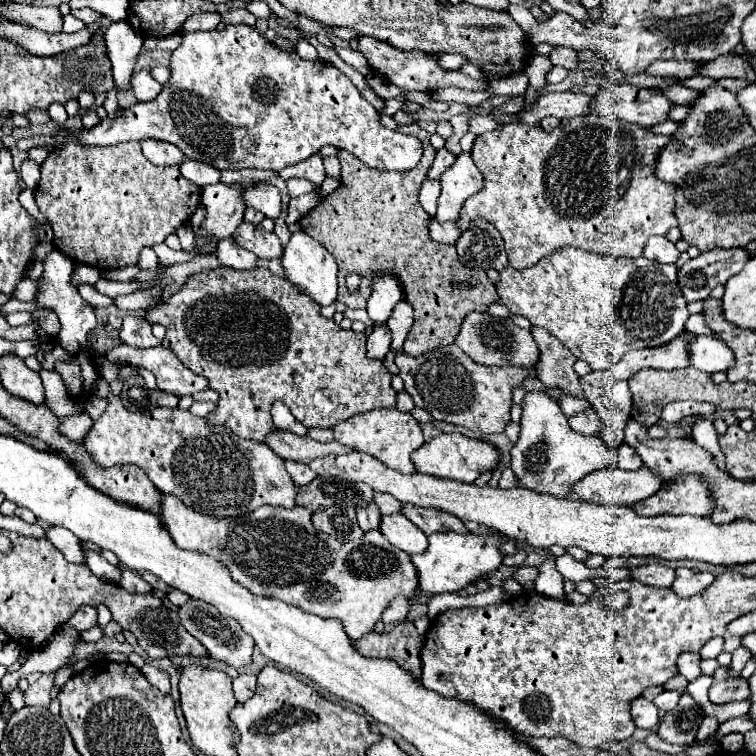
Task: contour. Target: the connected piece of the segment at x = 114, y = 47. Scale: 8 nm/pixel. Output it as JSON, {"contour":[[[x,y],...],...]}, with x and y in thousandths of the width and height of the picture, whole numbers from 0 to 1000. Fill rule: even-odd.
{"contour":[[[167,26],[146,29],[146,34],[138,42],[143,77],[148,82],[148,95],[153,106],[156,119],[172,119],[175,116],[175,95],[180,87],[180,77],[188,66],[188,48],[175,40],[175,34]]]}

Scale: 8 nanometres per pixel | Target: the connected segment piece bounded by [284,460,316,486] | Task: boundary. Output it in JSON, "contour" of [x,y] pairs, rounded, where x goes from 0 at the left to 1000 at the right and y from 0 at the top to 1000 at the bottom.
{"contour":[[[378,608],[376,611],[378,614],[378,622],[381,622],[381,627],[386,630],[386,635],[392,638],[392,640],[397,640],[397,643],[405,643],[405,640],[410,640],[415,632],[418,632],[418,624],[413,624],[407,616],[402,616],[402,614],[392,614],[392,611],[386,611],[386,608]]]}

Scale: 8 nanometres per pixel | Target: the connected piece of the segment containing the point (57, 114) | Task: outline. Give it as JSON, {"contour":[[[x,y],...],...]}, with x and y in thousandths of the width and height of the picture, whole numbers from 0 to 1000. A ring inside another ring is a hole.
{"contour":[[[69,138],[69,143],[63,143],[63,151],[66,151],[66,159],[74,161],[77,167],[82,167],[90,159],[90,151],[82,138]]]}

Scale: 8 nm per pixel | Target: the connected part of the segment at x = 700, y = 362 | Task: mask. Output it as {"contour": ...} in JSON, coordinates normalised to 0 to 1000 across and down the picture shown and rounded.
{"contour":[[[921,442],[910,455],[910,479],[915,487],[934,495],[950,489],[960,492],[971,481],[971,468],[958,452],[931,442]]]}

